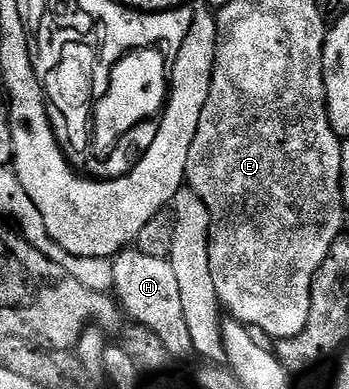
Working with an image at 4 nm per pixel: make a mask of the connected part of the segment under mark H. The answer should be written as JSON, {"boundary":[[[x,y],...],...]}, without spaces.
{"boundary":[[[135,247],[126,248],[112,258],[115,283],[112,292],[122,310],[135,317],[136,324],[145,325],[159,335],[161,342],[171,351],[192,350],[191,331],[187,331],[187,319],[183,315],[183,303],[175,271],[164,257],[143,255]]]}

